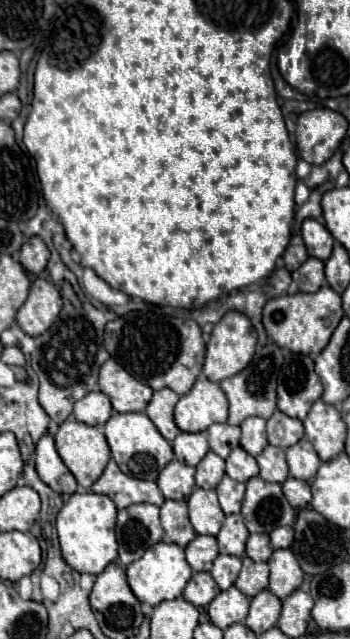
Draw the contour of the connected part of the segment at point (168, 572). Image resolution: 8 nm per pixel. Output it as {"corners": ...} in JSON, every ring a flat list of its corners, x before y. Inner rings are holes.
{"corners":[[157,542,155,546,147,548,139,560,127,566,127,582,133,594,149,606,157,606,163,600,179,598,189,578,191,578,191,566,185,560,183,548,177,544,167,544,167,542]]}

